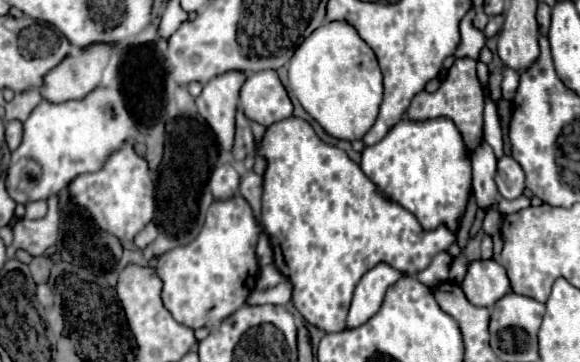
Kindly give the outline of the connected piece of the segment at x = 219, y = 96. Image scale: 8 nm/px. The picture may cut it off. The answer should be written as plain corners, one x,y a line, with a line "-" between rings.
231,72
231,76
217,76
203,86
203,92
195,100
197,112
207,120
227,154
233,152
235,110
243,80
245,76
235,76
235,72

